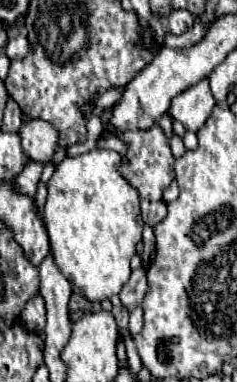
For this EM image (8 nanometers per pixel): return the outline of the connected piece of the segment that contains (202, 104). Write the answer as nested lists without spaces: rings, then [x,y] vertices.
[[[201,80],[199,84],[191,86],[189,90],[181,92],[171,100],[169,114],[175,120],[179,120],[185,126],[185,130],[199,132],[205,126],[207,118],[211,116],[213,108],[215,108],[215,98],[211,94],[209,82]]]

